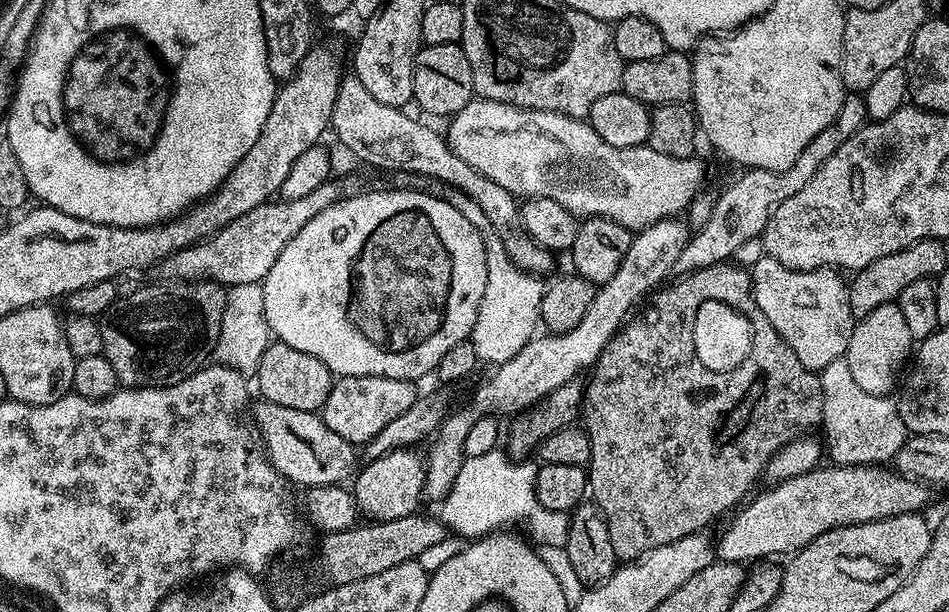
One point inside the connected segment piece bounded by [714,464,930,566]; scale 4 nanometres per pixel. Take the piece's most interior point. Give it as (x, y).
(785, 518)

